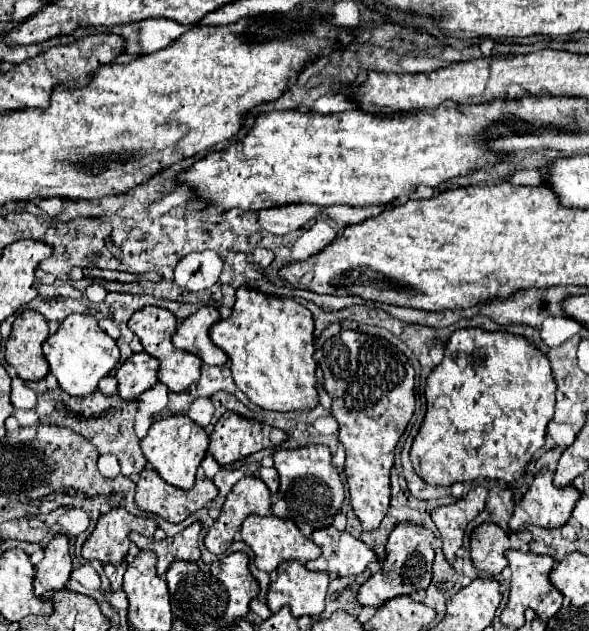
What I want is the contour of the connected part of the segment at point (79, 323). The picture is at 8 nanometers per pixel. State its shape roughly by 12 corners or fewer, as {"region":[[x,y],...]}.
{"region":[[68,315],[42,343],[68,395],[94,393],[120,359],[90,315]]}

